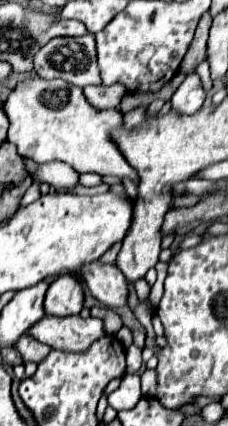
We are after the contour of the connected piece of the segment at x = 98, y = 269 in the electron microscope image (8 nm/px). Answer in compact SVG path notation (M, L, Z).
M91 262L79 272L91 294L109 308L119 308L127 304L129 298L129 286L127 278L115 264L99 264Z

